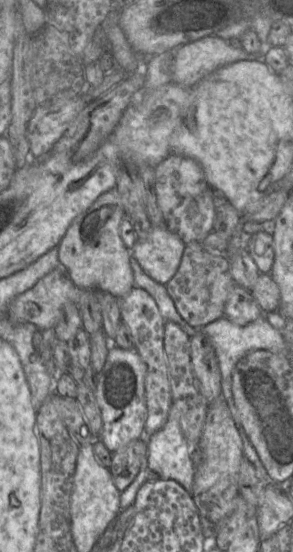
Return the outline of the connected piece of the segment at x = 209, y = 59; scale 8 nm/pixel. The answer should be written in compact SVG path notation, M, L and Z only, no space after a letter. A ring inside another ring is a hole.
M216 35L179 46L174 51L172 82L185 87L194 87L199 81L218 68L241 60L263 61L266 50L272 47L261 42L261 50L248 53L242 48L233 48L228 41Z

